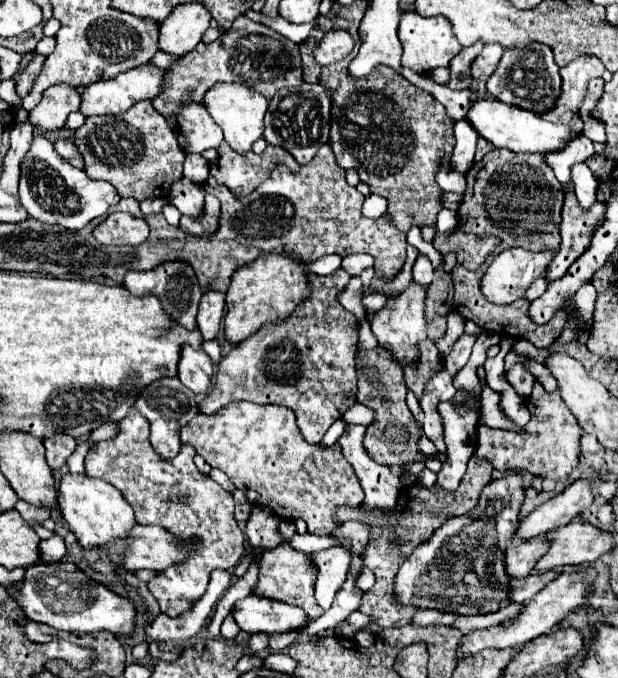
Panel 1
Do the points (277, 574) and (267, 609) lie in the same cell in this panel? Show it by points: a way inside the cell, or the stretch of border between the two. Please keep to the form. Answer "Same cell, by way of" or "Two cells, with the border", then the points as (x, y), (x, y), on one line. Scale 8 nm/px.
Two cells, with the border (251, 593), (257, 594), (262, 598), (271, 598), (272, 600), (284, 602), (284, 604), (289, 604), (290, 606), (299, 606), (307, 616)

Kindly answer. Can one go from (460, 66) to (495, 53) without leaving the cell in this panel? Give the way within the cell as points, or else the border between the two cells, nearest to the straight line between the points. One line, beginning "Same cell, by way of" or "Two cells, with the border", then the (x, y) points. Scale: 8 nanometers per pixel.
Two cells, with the border (473, 78), (471, 73), (471, 65), (472, 62), (476, 59), (476, 56), (480, 55), (480, 52), (482, 51), (482, 48), (484, 48), (484, 45)

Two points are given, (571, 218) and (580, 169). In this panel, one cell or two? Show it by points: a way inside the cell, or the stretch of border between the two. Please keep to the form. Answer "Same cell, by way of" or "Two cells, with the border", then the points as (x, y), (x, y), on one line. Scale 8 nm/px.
Two cells, with the border (571, 183), (574, 185), (575, 193), (578, 199), (578, 204), (580, 205), (581, 209), (584, 209), (587, 212), (597, 201)

